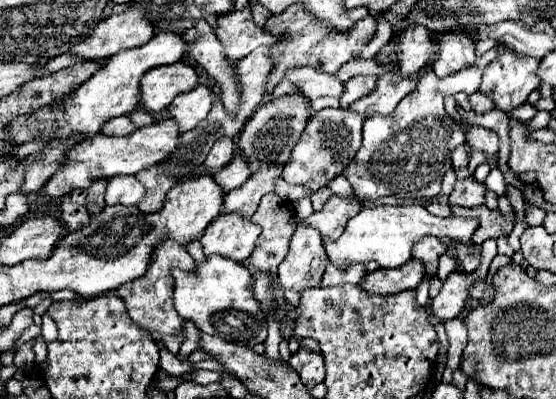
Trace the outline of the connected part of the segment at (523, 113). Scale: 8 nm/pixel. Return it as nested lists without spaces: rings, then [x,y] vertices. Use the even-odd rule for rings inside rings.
[[[528,102],[520,105],[518,108],[510,110],[507,114],[510,118],[515,118],[520,121],[532,119],[537,113],[537,110]]]

